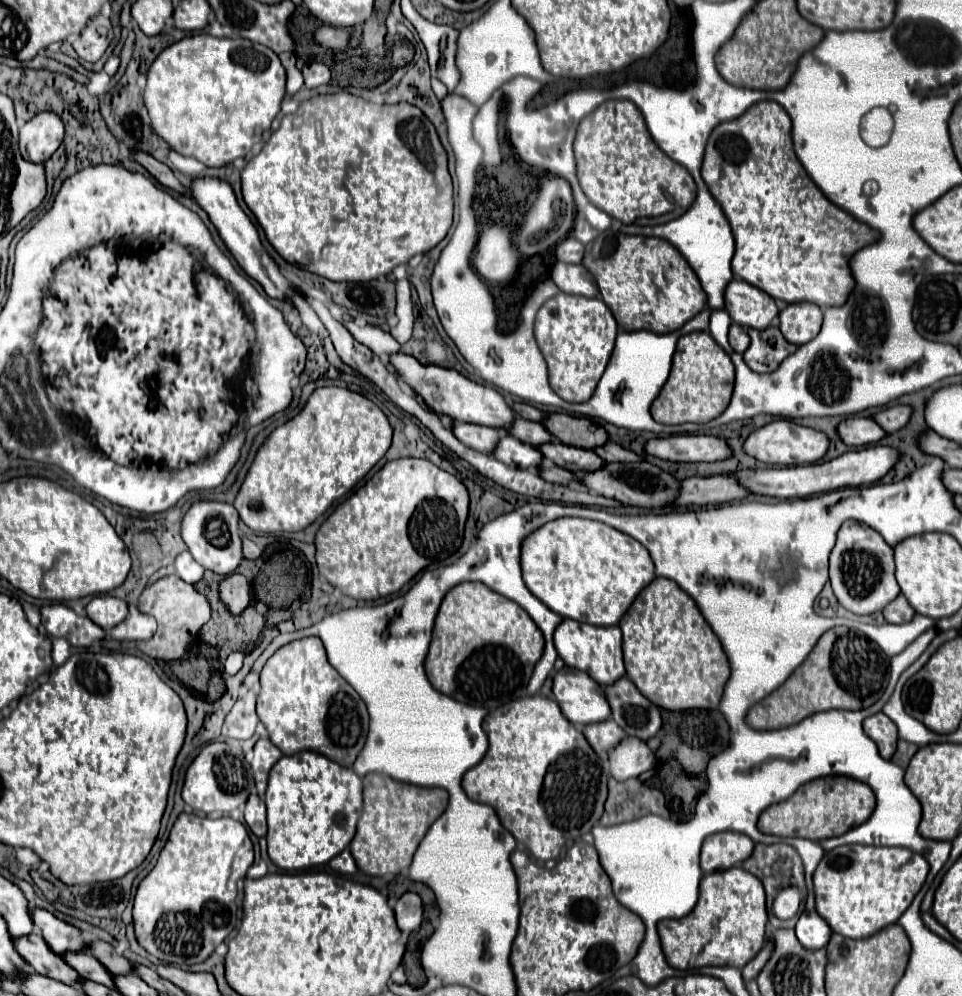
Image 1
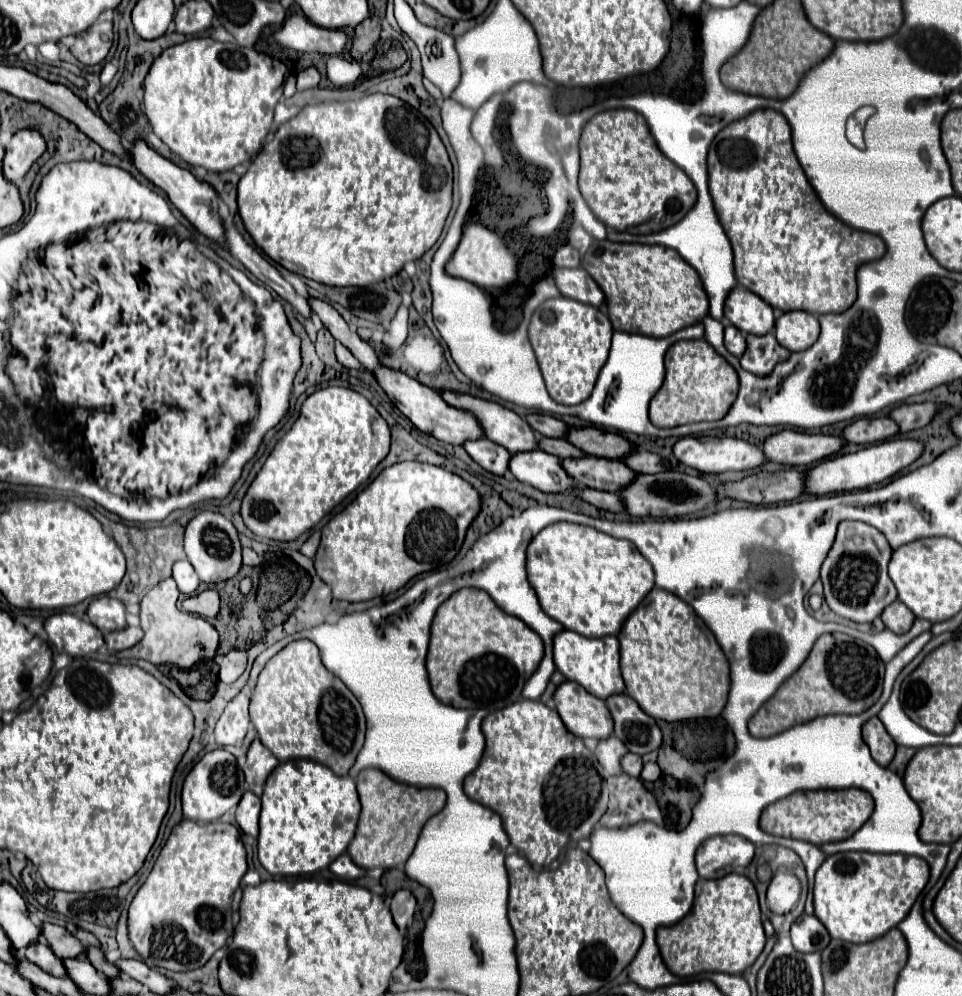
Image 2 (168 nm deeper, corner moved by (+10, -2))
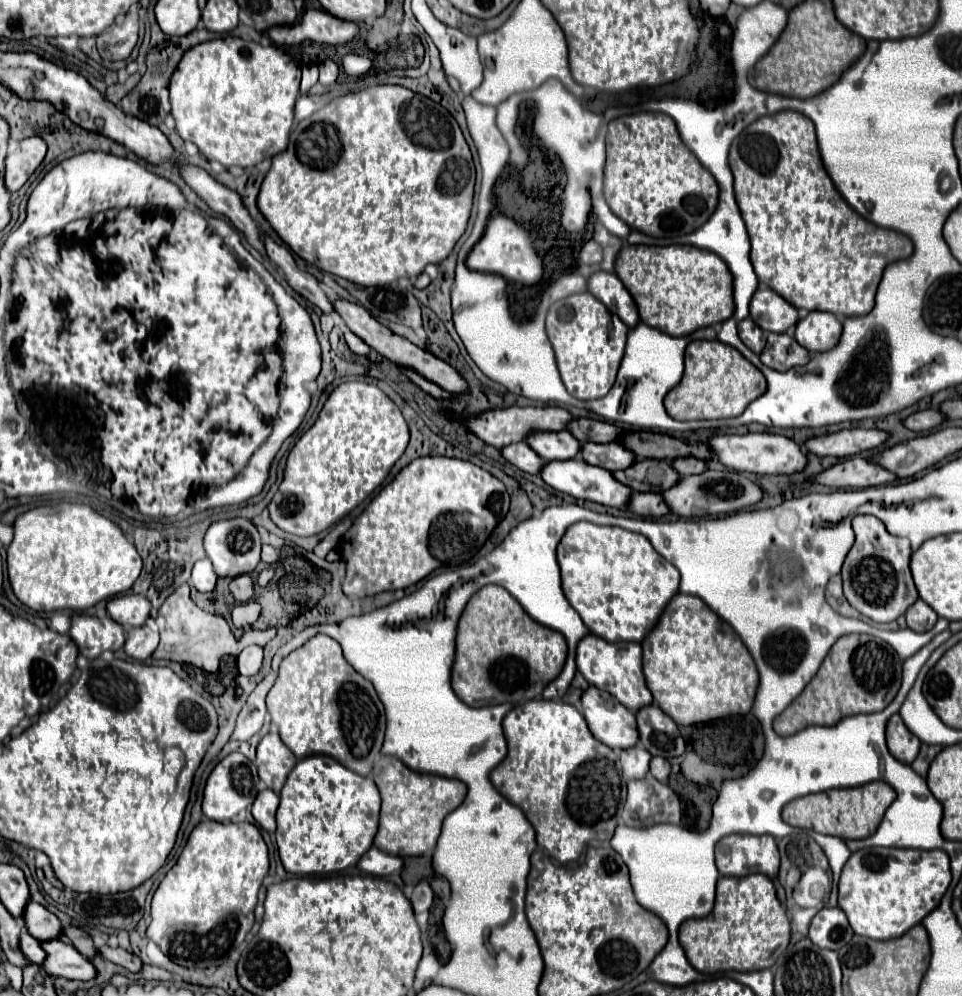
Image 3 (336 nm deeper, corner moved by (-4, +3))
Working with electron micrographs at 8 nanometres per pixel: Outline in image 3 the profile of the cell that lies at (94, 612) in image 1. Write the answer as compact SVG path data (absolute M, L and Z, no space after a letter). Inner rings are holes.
M116 595L108 601L106 609L116 623L130 629L144 625L146 617L150 615L150 601L142 595Z

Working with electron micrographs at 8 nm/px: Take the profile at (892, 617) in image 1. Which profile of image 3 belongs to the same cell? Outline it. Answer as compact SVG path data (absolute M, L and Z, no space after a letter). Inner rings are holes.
M918 599L914 605L910 605L904 617L906 617L908 627L912 631L920 631L920 633L922 631L930 631L934 627L936 619L938 619L938 615L934 613L934 609L928 607L922 599Z

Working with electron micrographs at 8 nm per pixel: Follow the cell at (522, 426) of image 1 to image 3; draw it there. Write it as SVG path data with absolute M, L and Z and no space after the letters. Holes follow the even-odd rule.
M582 443L578 457L582 457L590 465L596 465L608 471L628 467L630 463L636 461L634 455L618 447L618 443Z

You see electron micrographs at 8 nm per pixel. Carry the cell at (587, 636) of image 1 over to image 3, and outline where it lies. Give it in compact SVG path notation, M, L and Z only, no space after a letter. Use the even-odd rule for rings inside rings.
M588 633L586 637L580 639L576 647L576 667L590 685L614 695L630 711L638 711L640 707L652 703L652 693L648 691L642 675L640 643L632 643L632 641L608 643L606 639L600 639L594 633Z

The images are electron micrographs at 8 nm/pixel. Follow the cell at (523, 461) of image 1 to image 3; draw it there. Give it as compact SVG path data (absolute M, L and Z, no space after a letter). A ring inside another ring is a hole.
M566 459L566 461L548 461L544 463L540 477L556 491L572 495L576 499L588 499L588 501L596 501L608 507L622 507L626 505L626 495L630 495L632 489L628 489L626 485L618 483L610 471L602 471L602 467L594 467L588 463L582 463L582 459Z

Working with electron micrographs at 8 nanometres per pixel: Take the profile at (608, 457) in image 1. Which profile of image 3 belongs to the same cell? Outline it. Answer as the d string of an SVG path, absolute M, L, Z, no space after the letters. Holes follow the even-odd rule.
M688 455L688 457L680 457L680 459L674 459L672 463L670 463L680 475L692 475L692 473L702 473L704 469L706 469L706 463L700 459L696 459L696 457L692 457L692 455Z

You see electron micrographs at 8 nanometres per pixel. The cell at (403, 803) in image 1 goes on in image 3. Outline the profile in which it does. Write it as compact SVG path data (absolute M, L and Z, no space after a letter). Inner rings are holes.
M380 757L374 765L372 779L382 797L380 825L374 837L374 847L398 857L418 857L434 849L444 817L454 811L466 795L466 785L462 781L416 773L396 757Z

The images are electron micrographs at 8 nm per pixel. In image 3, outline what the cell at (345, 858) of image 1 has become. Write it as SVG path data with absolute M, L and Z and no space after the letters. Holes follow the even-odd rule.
M370 847L362 855L362 859L358 861L358 869L364 871L364 873L368 873L368 875L386 877L386 875L402 869L402 859L394 857L394 855L388 855L388 853L382 853L376 847Z

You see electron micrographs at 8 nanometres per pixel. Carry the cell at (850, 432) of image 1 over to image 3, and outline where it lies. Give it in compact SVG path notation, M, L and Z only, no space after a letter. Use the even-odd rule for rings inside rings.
M926 409L926 411L916 411L912 413L910 417L904 419L904 425L910 429L910 431L930 431L938 425L944 423L944 417L936 411L936 409Z

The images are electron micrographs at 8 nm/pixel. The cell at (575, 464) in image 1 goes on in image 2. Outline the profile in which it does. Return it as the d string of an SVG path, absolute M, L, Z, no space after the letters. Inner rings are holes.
M584 456L580 460L568 458L562 462L562 466L580 486L604 492L620 492L620 488L632 484L632 480L638 476L622 460L608 460L596 456Z

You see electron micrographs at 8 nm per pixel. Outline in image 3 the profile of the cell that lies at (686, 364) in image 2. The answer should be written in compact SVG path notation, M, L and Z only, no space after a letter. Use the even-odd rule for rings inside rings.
M692 341L686 347L686 369L682 381L666 395L664 405L672 419L724 419L738 417L766 391L764 375L734 347L714 341Z

